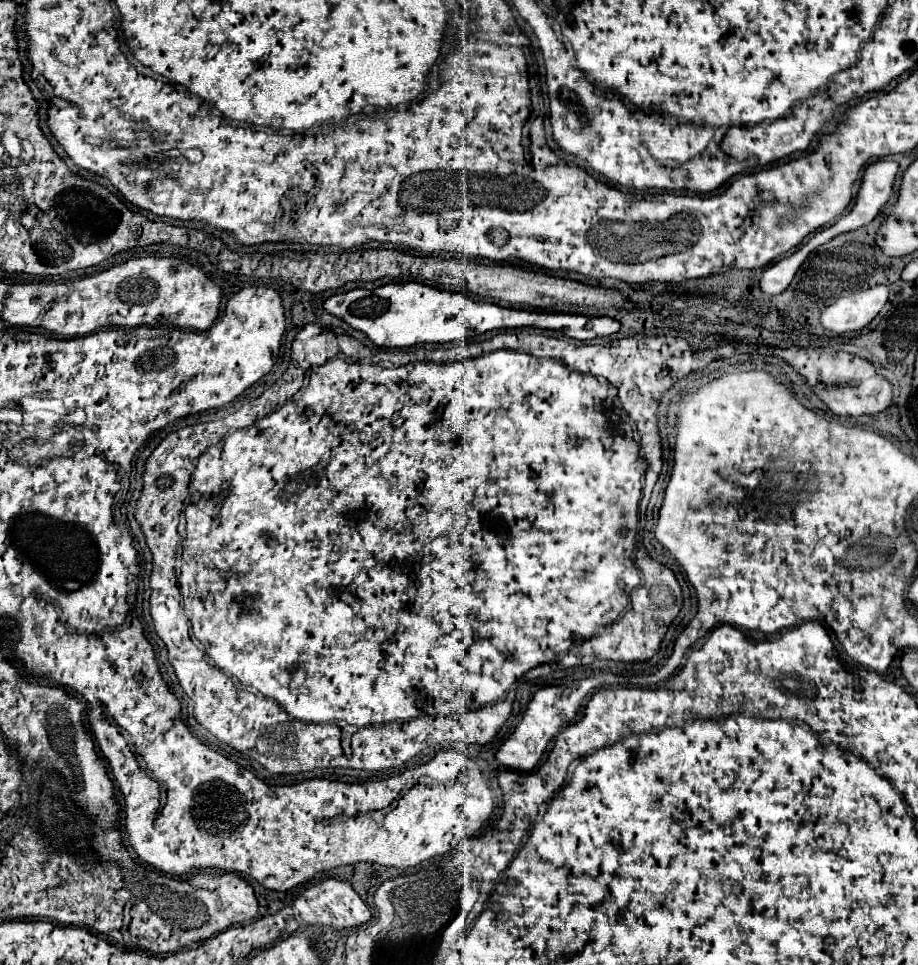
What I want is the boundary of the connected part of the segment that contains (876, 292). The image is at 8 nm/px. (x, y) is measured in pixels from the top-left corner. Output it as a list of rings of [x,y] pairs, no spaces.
[[[872,286],[838,298],[822,310],[822,326],[836,334],[848,334],[868,326],[888,302],[888,286]]]

